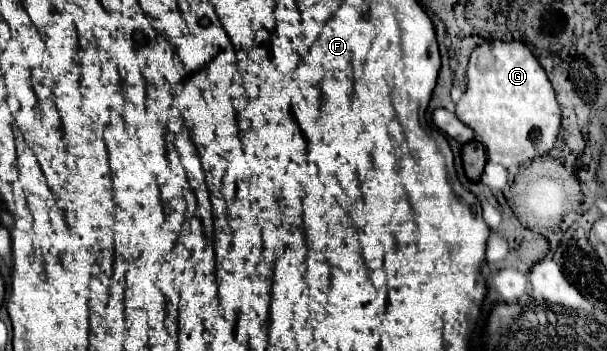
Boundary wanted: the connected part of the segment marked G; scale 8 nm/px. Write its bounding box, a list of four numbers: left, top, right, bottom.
[455,40,561,168]

